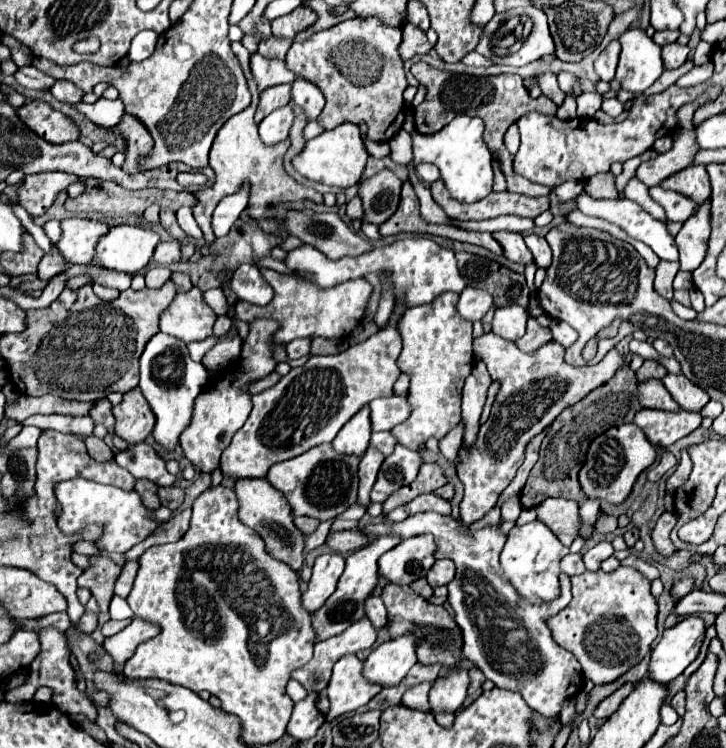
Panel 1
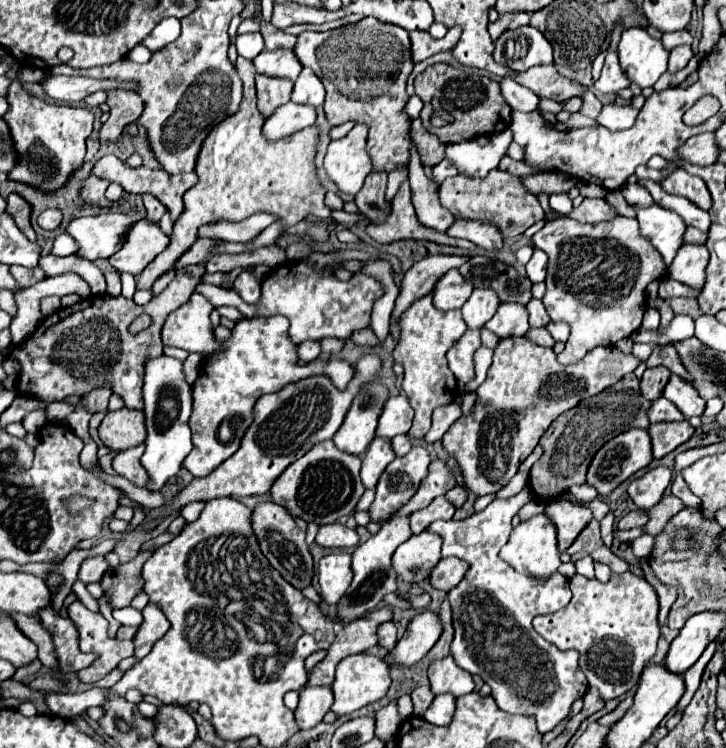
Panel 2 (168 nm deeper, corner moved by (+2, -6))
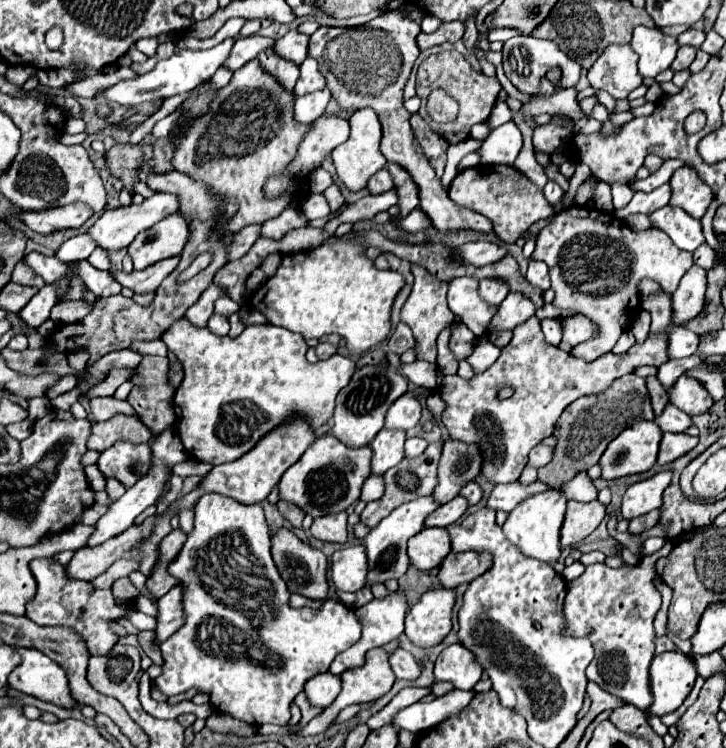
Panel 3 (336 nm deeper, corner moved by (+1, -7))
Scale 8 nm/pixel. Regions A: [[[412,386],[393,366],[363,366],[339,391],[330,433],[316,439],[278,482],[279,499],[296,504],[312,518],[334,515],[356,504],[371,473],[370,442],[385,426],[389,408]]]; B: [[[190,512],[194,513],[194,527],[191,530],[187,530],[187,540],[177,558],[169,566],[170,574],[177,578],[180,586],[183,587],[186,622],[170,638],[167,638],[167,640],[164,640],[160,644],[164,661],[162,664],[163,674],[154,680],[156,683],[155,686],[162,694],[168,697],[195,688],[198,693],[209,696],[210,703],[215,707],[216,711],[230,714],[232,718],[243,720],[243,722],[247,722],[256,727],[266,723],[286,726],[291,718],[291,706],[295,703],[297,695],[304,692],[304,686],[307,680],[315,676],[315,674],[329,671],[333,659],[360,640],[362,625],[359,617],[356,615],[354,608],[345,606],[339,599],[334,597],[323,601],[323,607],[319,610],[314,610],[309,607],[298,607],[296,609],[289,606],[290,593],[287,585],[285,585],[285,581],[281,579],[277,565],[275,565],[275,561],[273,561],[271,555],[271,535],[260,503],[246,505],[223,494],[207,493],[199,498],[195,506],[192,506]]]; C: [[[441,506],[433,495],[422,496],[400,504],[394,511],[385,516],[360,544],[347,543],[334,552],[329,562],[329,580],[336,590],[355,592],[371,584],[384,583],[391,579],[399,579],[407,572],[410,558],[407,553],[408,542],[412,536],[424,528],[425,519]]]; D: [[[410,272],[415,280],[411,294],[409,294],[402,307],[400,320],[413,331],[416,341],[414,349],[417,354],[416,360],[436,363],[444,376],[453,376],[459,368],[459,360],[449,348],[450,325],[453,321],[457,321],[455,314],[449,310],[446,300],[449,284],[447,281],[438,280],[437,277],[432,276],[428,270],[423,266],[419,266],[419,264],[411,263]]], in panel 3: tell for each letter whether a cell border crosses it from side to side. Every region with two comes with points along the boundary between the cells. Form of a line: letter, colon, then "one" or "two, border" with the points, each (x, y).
A: two, border (330, 434), (349, 447), (369, 445)
B: one
C: two, border (362, 542), (368, 566), (367, 585)
D: two, border (449, 326), (445, 327), (436, 336), (436, 362)

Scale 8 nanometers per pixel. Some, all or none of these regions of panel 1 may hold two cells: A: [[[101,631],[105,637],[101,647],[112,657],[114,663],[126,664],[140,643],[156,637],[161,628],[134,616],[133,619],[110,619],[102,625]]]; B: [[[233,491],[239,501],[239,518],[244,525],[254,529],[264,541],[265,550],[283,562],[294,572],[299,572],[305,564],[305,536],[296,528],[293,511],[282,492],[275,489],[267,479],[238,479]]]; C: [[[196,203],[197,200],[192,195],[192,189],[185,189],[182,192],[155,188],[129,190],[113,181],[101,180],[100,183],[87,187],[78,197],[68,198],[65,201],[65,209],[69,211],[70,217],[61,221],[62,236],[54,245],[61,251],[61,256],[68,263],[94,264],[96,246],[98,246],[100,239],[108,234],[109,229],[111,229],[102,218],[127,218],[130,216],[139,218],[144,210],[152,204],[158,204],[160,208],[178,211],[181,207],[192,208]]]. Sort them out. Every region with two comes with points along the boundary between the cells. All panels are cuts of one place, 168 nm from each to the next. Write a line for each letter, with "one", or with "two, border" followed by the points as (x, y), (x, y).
A: two, border (131, 619), (124, 628), (105, 638)
B: one
C: two, border (70, 215), (97, 216), (101, 218)

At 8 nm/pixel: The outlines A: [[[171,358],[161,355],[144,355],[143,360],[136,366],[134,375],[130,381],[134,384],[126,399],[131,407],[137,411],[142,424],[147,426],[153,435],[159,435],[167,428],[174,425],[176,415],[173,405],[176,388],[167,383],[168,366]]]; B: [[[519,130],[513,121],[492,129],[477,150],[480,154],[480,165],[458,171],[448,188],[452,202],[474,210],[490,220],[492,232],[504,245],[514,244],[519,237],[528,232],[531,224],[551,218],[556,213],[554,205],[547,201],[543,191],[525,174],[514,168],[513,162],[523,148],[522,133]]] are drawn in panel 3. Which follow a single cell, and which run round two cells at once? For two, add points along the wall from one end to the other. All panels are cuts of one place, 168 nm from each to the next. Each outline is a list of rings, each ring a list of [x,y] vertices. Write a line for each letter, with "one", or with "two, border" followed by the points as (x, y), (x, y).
A: one
B: two, border (480, 165), (506, 164), (513, 166)

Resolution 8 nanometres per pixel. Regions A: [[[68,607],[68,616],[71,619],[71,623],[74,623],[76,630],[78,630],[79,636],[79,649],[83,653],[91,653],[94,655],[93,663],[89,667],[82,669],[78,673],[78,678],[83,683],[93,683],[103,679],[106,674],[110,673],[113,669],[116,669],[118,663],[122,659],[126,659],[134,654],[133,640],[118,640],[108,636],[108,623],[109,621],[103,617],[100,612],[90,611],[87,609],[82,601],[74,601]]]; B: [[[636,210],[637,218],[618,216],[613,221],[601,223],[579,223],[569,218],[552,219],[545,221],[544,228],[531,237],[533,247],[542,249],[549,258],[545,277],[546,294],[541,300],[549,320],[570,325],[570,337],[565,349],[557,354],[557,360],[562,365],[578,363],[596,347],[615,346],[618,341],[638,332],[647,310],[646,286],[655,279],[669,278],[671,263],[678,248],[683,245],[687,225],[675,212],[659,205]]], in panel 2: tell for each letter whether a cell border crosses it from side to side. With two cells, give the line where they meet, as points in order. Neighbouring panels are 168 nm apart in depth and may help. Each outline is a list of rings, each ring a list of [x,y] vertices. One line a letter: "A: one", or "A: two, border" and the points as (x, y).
A: one
B: two, border (637, 218), (639, 233), (661, 257), (664, 266), (664, 276)

